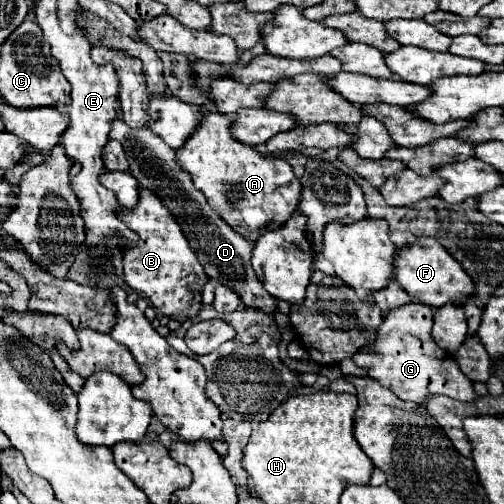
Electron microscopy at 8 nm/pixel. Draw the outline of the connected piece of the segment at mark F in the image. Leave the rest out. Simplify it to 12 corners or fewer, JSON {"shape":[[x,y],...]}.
{"shape":[[435,237],[395,253],[395,281],[431,307],[475,293]]}

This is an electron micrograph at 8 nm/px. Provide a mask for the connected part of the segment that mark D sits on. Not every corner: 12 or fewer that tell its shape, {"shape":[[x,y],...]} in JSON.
{"shape":[[111,123],[139,185],[179,221],[211,279],[247,307],[275,299],[251,269],[251,249],[179,169],[149,127]]}

